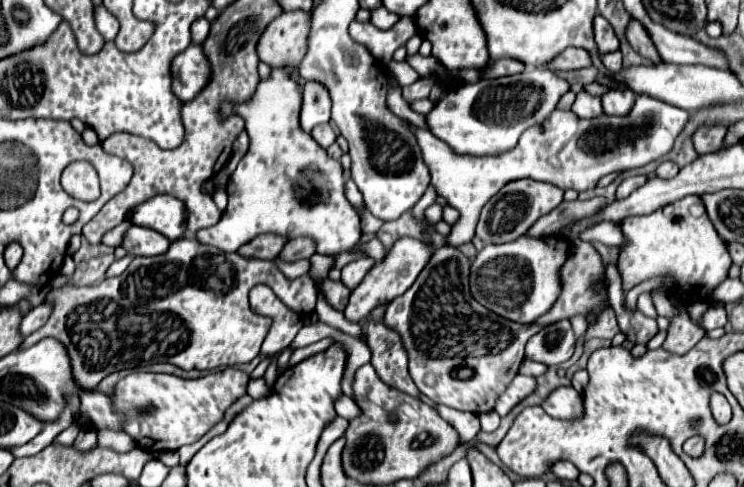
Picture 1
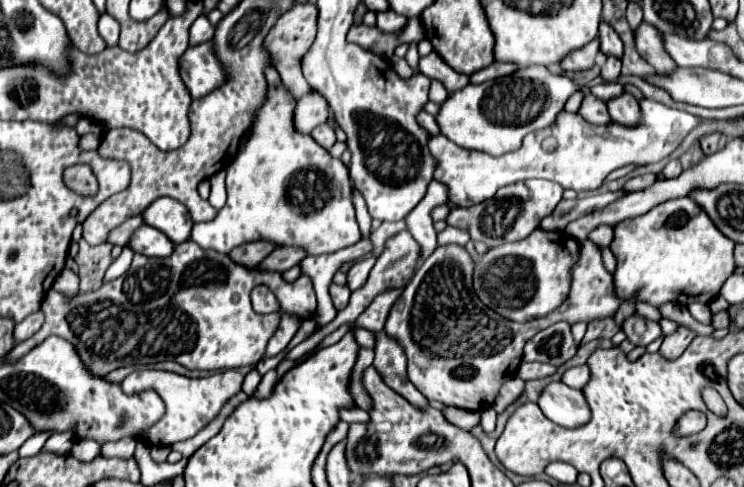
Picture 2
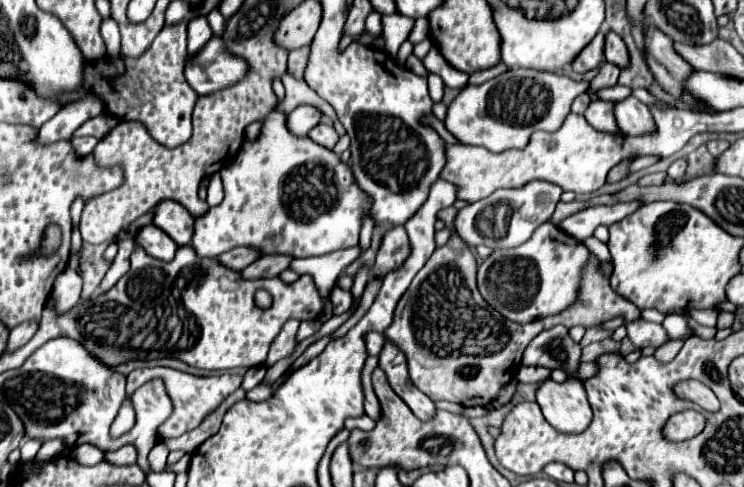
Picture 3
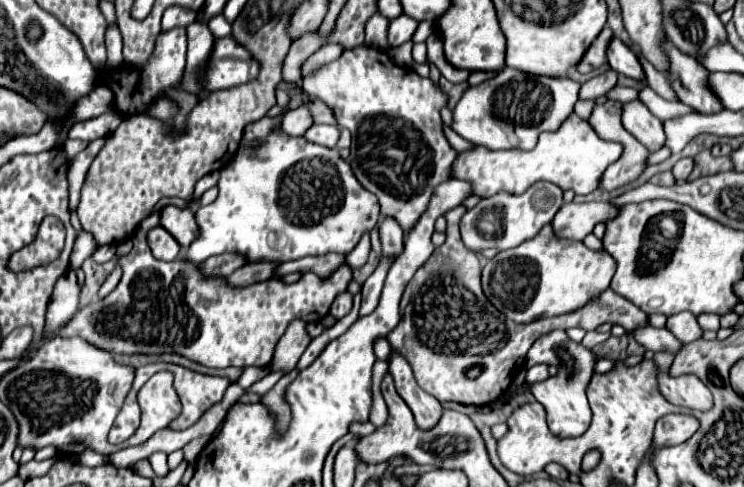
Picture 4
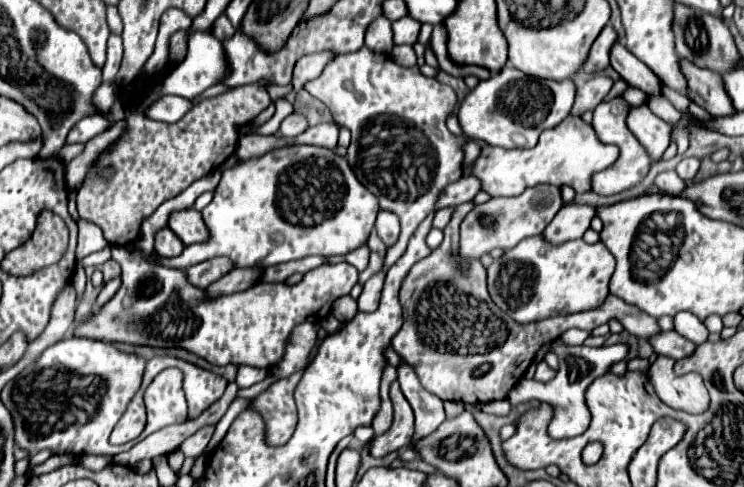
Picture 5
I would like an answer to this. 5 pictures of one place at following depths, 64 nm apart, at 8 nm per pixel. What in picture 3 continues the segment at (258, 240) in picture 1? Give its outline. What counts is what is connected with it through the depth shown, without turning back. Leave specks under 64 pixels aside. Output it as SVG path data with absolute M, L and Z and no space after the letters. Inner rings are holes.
M240 246L240 248L232 248L230 252L224 252L222 256L218 256L218 260L232 268L232 270L244 270L248 264L252 264L254 260L258 260L262 256L260 250L256 248L248 248L248 246Z

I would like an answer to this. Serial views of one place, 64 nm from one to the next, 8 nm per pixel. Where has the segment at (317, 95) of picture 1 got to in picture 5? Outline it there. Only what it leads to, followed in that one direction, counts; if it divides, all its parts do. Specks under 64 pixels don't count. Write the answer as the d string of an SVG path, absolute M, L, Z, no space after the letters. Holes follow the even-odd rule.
M294 112L294 114L290 114L290 116L284 118L284 122L282 122L282 126L280 126L280 134L282 134L284 138L294 138L294 136L302 134L306 128L308 128L306 116Z

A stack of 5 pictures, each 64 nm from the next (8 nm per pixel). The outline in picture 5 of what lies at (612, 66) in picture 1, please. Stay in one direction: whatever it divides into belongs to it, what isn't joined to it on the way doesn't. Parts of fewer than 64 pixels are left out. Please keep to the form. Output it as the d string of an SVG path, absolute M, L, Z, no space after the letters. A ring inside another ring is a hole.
M596 76L588 80L584 86L580 86L574 108L572 108L572 116L580 116L584 110L594 110L604 100L604 96L610 92L612 84L614 84L612 78Z

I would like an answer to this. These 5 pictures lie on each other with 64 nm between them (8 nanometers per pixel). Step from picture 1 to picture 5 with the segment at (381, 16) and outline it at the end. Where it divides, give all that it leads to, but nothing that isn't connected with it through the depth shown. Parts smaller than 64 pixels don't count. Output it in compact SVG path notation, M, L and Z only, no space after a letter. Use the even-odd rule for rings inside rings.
M404 16L404 20L392 22L392 32L394 32L394 44L416 44L420 22L412 20L410 16Z

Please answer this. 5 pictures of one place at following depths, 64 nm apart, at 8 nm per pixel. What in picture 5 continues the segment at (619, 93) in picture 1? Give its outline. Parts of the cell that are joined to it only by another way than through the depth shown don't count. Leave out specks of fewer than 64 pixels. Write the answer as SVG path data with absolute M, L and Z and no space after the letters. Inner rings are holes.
M632 106L628 110L626 126L632 130L632 134L638 138L638 142L646 148L652 160L658 160L664 150L670 144L670 124L660 120L650 112L650 108L644 106Z

